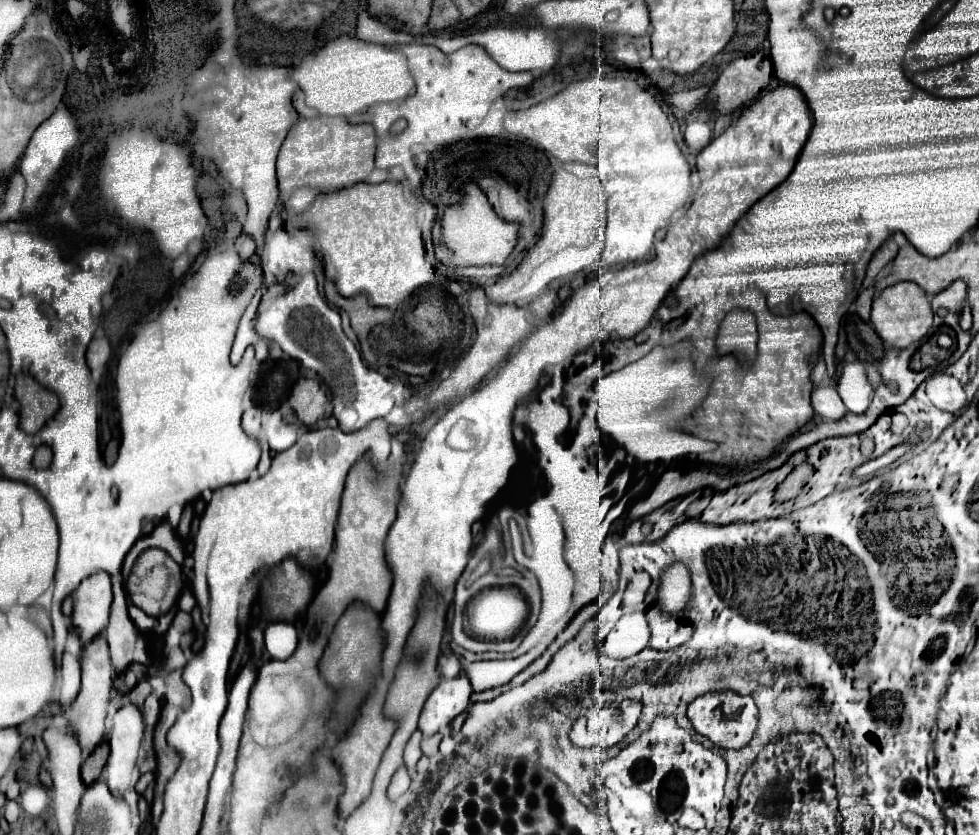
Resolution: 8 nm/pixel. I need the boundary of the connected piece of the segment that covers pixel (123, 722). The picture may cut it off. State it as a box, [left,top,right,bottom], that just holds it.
[104,703,144,797]

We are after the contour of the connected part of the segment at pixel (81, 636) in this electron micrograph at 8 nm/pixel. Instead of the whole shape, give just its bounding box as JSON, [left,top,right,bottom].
[72,573,112,649]

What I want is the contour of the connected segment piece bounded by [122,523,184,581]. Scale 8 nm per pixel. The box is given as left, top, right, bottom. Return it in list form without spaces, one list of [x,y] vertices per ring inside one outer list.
[[[160,523],[160,525],[154,529],[152,535],[138,539],[138,541],[134,543],[134,547],[130,549],[130,553],[126,555],[126,561],[124,561],[124,567],[122,567],[122,577],[124,577],[124,581],[128,579],[128,575],[130,575],[132,567],[134,567],[134,563],[136,563],[138,555],[144,553],[146,549],[162,549],[162,551],[166,551],[178,565],[182,565],[182,561],[184,561],[182,541],[178,539],[176,531],[174,531],[170,525]]]

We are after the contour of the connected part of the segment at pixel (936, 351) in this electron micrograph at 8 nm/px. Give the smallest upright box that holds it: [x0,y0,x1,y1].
[910,333,952,371]

